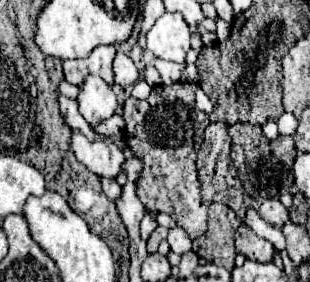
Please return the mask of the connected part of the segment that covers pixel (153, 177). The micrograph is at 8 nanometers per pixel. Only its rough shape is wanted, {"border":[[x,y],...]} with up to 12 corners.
{"border":[[197,84],[123,106],[137,196],[189,238],[207,230]]}

